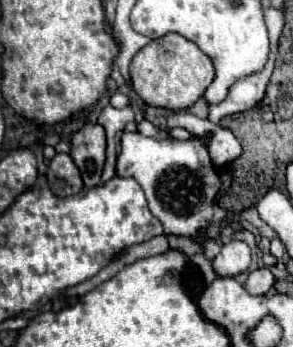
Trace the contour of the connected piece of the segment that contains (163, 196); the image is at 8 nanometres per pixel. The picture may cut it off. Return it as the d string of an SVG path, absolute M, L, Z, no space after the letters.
M124 131L122 151L116 161L116 175L134 177L146 193L148 207L164 225L164 233L194 237L204 231L212 219L214 197L220 189L220 179L210 163L208 149L198 139L156 141L142 133Z

